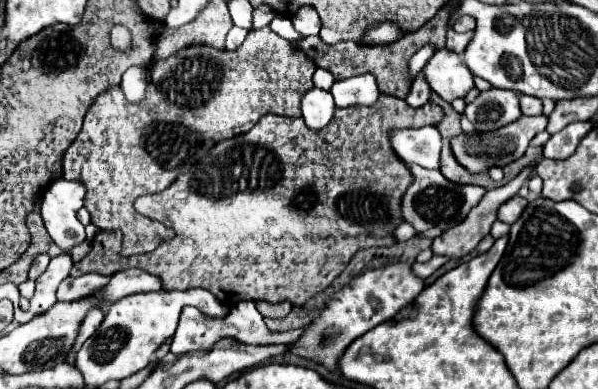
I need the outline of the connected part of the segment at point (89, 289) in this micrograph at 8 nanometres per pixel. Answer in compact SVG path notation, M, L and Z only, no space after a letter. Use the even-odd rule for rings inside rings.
M85 273L81 277L67 277L61 282L56 292L57 301L71 303L71 301L87 299L87 297L95 295L95 291L101 291L107 283L109 283L109 277L99 275L99 273Z

